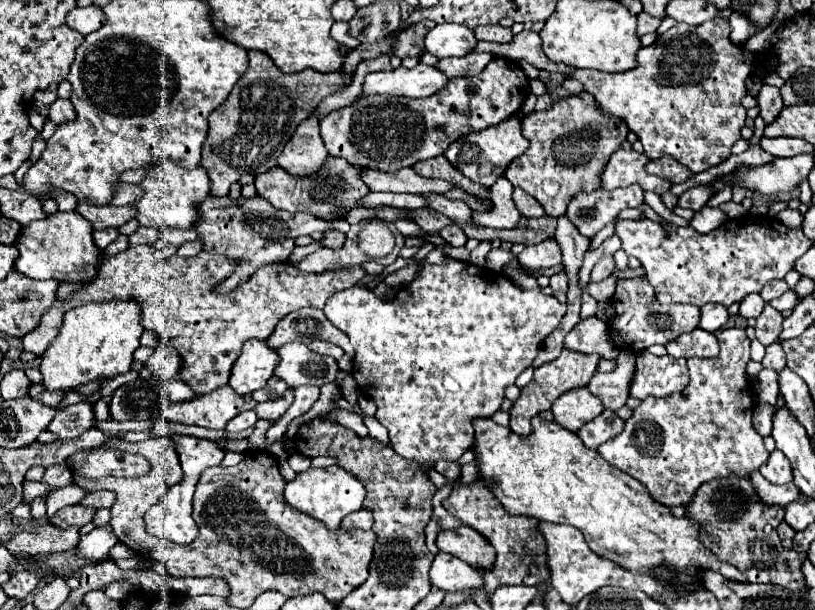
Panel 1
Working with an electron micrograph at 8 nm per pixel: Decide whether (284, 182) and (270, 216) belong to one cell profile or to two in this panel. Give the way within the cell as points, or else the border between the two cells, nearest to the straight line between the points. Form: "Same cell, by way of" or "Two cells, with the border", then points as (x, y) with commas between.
Two cells, with the border (257, 194), (265, 197), (272, 205), (276, 206), (276, 209), (292, 213), (311, 213), (314, 217), (324, 221), (339, 219)

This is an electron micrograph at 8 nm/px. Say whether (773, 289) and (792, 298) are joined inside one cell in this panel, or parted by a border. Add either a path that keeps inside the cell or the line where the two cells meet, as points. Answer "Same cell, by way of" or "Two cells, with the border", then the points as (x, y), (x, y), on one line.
Two cells, with the border (770, 304), (770, 301), (772, 301), (772, 299), (781, 297), (789, 288)

